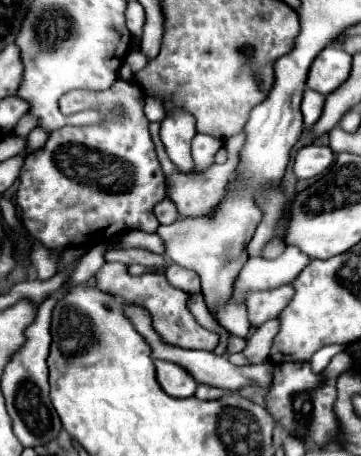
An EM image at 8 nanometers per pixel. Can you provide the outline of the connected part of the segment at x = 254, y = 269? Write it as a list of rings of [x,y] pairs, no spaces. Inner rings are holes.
[[[286,246],[284,254],[274,258],[274,260],[250,260],[242,266],[240,276],[234,286],[234,298],[244,300],[248,290],[264,290],[264,288],[274,288],[280,284],[290,284],[294,282],[294,276],[306,268],[310,258],[300,252],[296,246]]]

